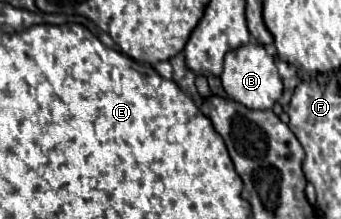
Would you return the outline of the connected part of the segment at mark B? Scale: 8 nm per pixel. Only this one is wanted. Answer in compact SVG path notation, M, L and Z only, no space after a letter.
M247 43L241 45L225 55L225 67L221 73L221 83L225 93L239 101L241 105L249 109L271 109L273 103L281 97L283 93L283 81L277 73L275 59L267 55L265 47L261 43Z

